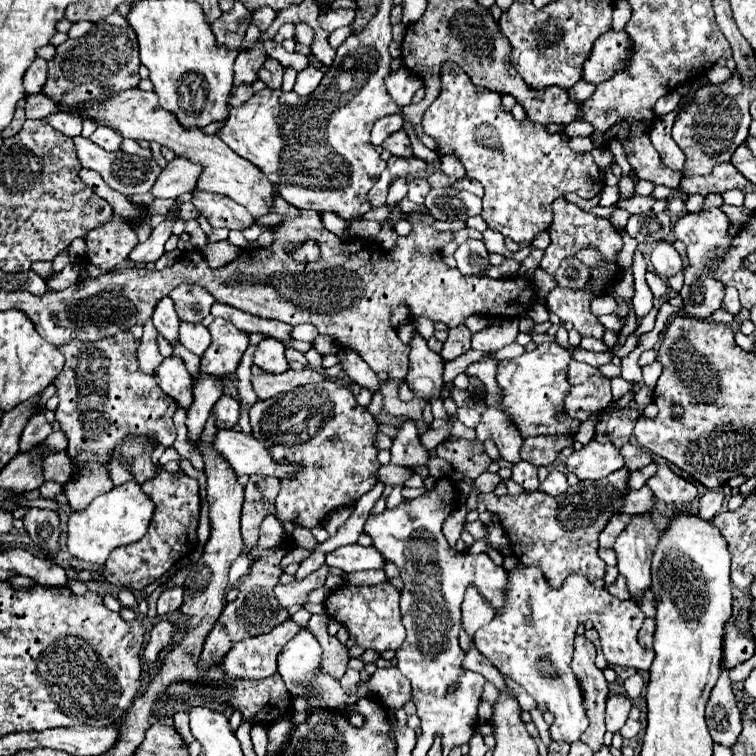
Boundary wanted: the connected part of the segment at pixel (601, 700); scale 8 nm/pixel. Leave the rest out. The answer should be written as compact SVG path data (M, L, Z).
M577 636L575 640L575 656L571 662L571 670L579 680L579 688L583 692L583 708L589 718L589 726L581 734L581 742L585 742L593 752L597 752L603 746L603 712L605 700L609 696L609 684L603 672L595 666L595 646L585 640L585 636Z

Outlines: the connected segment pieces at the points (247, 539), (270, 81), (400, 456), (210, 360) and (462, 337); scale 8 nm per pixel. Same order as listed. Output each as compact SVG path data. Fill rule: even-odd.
M251 476L245 486L245 504L241 514L243 554L251 552L259 540L259 526L265 516L275 514L275 498L281 490L281 482L269 476Z
M267 58L263 68L259 70L259 80L263 80L269 88L279 90L281 88L281 76L283 76L283 66L277 60Z
M405 420L397 426L393 446L391 446L391 464L399 466L427 466L429 452L421 446L415 420Z
M215 318L209 324L209 332L213 340L201 356L201 370L215 376L235 372L241 362L241 354L249 346L249 334L223 318Z
M457 326L457 328L451 328L449 330L449 338L447 342L443 344L443 350L441 350L441 356L443 356L443 362L449 362L449 360L455 360L457 356L461 356L463 352L467 352L471 346L471 332L467 326Z

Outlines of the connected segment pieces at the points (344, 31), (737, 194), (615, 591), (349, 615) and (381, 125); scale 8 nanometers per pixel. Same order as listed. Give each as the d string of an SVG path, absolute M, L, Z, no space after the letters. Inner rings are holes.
M351 24L346 27L338 28L330 33L328 42L333 49L337 49L351 35Z
M728 190L721 195L725 204L730 204L733 206L742 206L744 203L745 194L740 190Z
M621 574L617 576L617 580L615 580L613 584L607 586L607 590L609 590L615 598L619 598L619 600L627 600L627 598L631 598L629 588L627 588L627 580L625 580Z
M389 580L377 586L343 586L331 592L331 596L325 600L325 608L337 622L349 628L351 636L365 650L397 650L405 640L405 628L399 614L399 590L391 586Z
M391 114L391 116L383 116L375 122L373 130L371 130L371 142L373 146L381 146L381 142L391 134L397 132L403 126L403 116L401 114Z

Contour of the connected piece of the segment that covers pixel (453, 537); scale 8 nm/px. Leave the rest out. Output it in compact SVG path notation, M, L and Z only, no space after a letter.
M461 506L459 510L455 510L455 512L451 512L449 514L449 518L445 520L445 524L443 524L443 534L445 534L445 538L447 538L447 542L451 544L451 548L455 550L455 544L457 544L457 540L461 538L461 530L463 530L463 524L465 524L465 508Z

